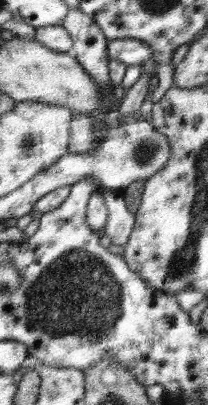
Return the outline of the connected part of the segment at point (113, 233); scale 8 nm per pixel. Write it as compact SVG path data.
M98 186L97 191L103 195L105 208L108 210L103 234L111 239L113 245L124 247L129 241L136 218L126 205L123 190Z

